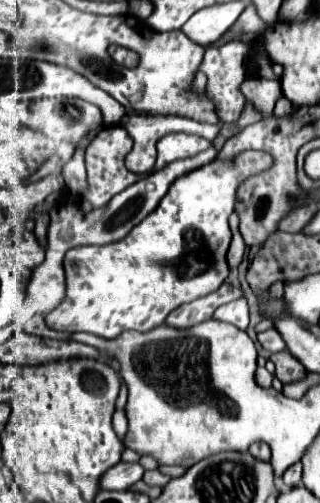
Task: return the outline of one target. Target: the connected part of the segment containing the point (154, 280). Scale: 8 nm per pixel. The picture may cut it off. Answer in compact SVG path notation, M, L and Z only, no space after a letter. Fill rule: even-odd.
M243 151L233 159L215 159L183 177L179 177L157 209L135 225L121 241L101 247L73 247L67 251L63 267L67 277L65 299L45 317L55 331L85 331L103 339L117 339L123 331L151 331L179 305L199 299L219 289L229 277L227 249L231 243L229 215L235 211L237 187L273 165L273 157L265 151Z

